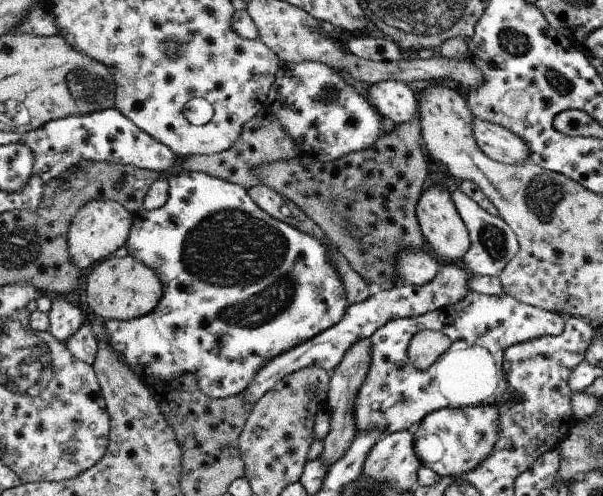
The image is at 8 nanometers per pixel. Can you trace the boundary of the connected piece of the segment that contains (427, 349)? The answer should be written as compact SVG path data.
M423 330L416 333L407 347L409 361L415 369L427 371L451 347L451 342L451 339L440 331Z

